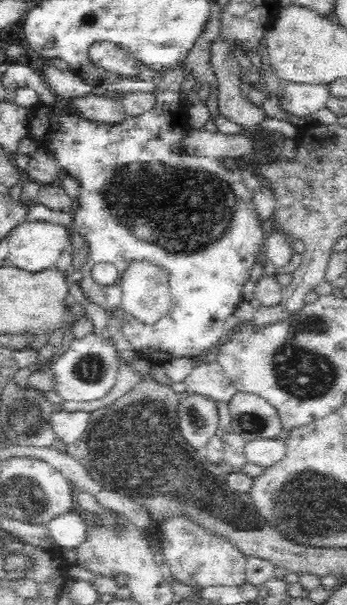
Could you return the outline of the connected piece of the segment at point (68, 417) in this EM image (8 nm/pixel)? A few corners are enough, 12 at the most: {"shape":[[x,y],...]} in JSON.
{"shape":[[57,410],[52,415],[56,438],[68,446],[82,439],[91,413]]}

